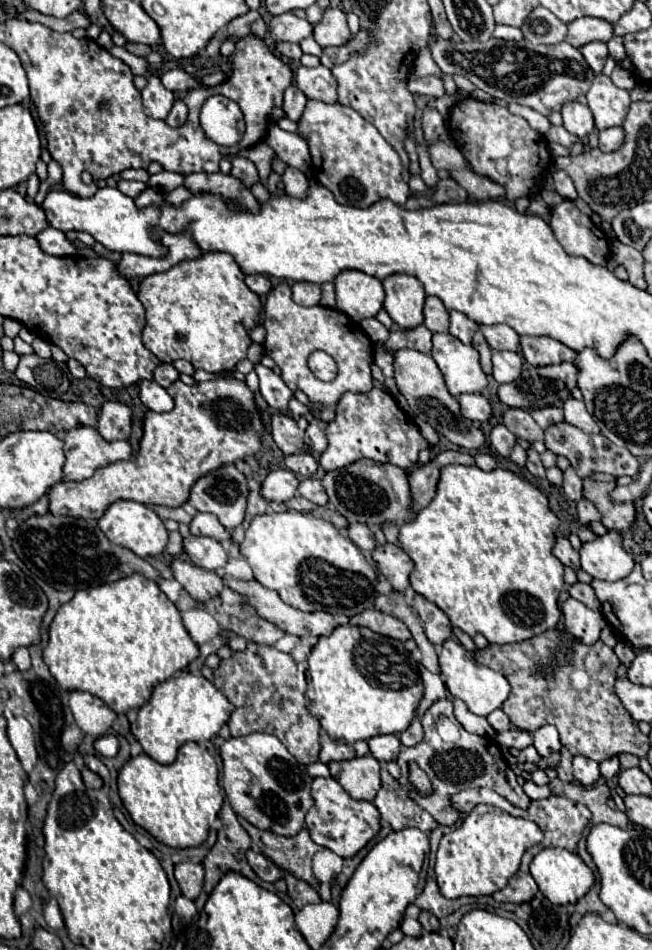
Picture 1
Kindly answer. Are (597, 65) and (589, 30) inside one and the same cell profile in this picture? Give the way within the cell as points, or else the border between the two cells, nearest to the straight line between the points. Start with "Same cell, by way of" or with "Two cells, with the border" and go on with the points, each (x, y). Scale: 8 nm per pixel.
Two cells, with the border (579, 48), (583, 47), (583, 45), (586, 45), (588, 42), (591, 41), (602, 41), (603, 43), (607, 44)

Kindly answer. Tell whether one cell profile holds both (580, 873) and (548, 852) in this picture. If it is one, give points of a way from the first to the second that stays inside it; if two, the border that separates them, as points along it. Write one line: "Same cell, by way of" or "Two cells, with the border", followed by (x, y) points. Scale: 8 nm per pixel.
Same cell, by way of (547, 869)

